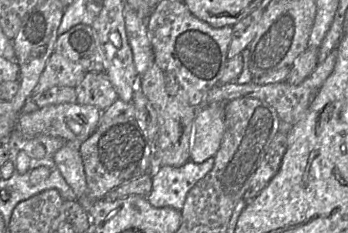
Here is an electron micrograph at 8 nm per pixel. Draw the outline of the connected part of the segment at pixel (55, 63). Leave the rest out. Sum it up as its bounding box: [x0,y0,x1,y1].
[30,52,86,100]

